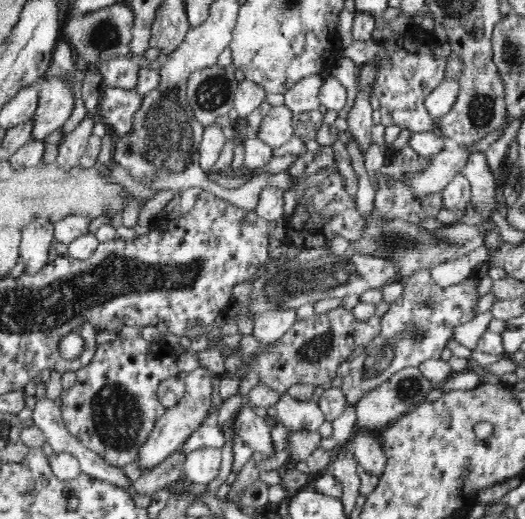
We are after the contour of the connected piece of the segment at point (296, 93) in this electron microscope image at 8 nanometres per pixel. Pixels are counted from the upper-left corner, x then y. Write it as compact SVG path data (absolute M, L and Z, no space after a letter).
M310 75L310 77L296 82L284 95L285 106L294 114L318 110L319 89L322 87L323 81L319 75Z

